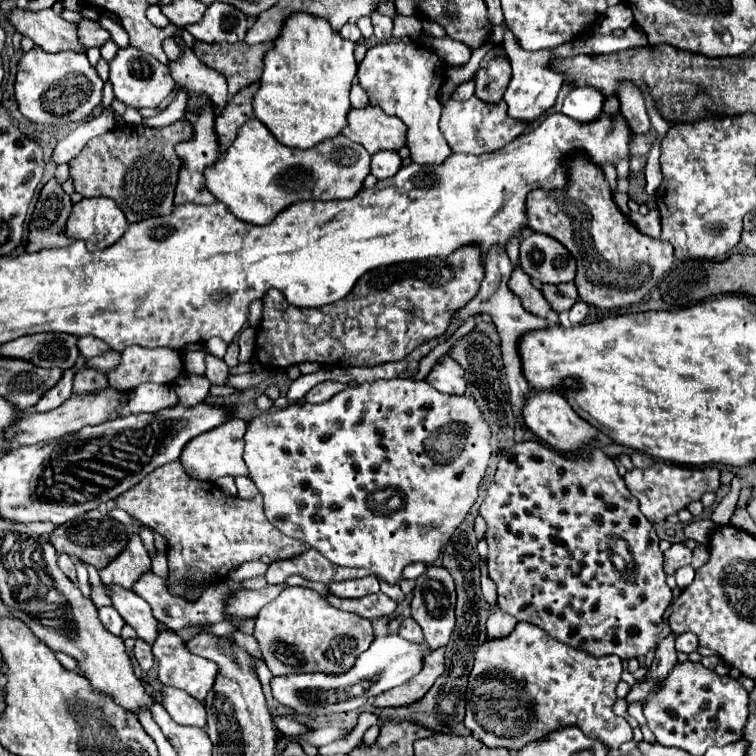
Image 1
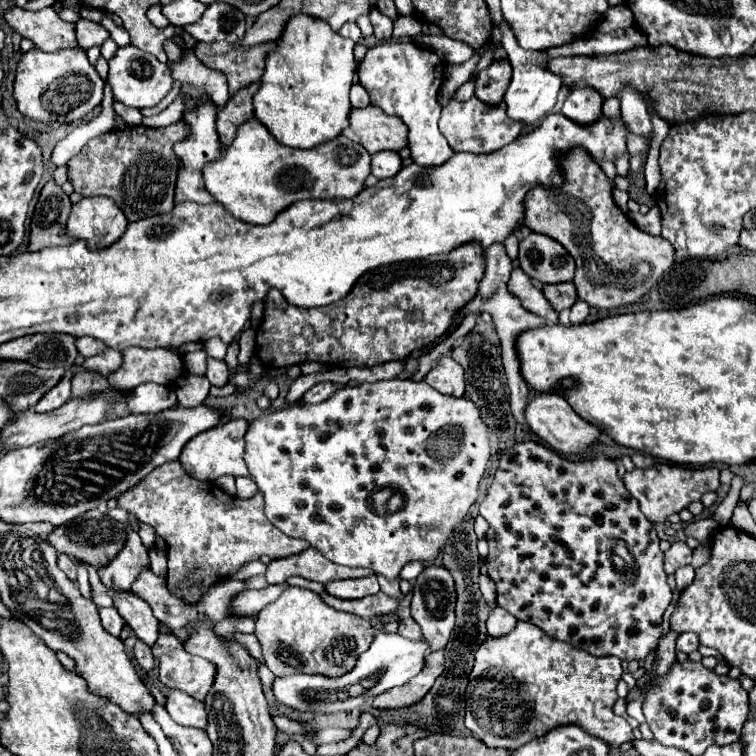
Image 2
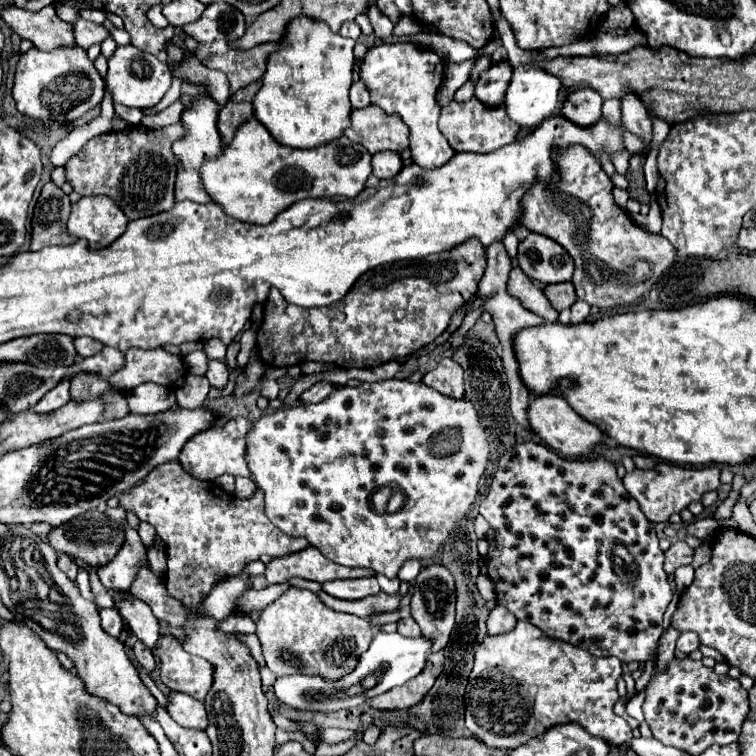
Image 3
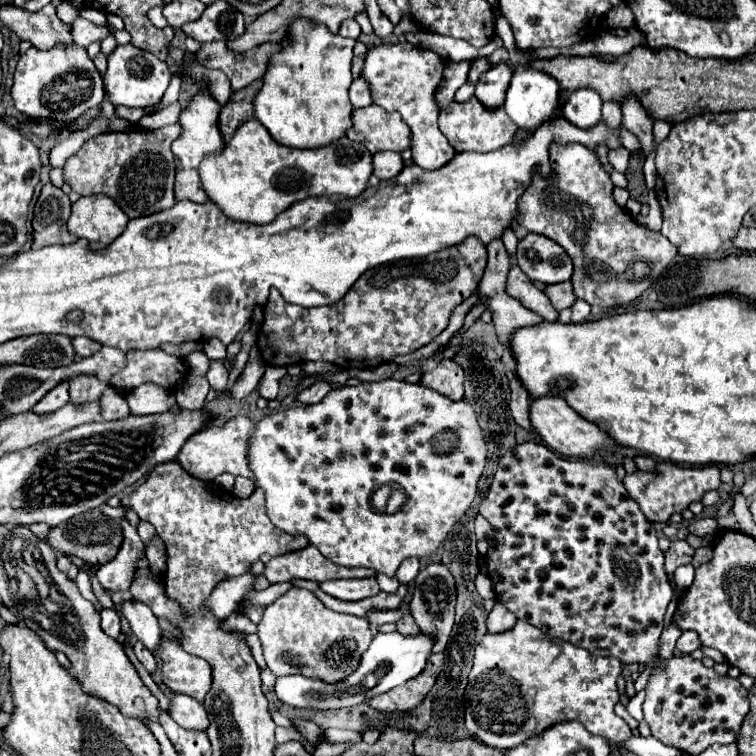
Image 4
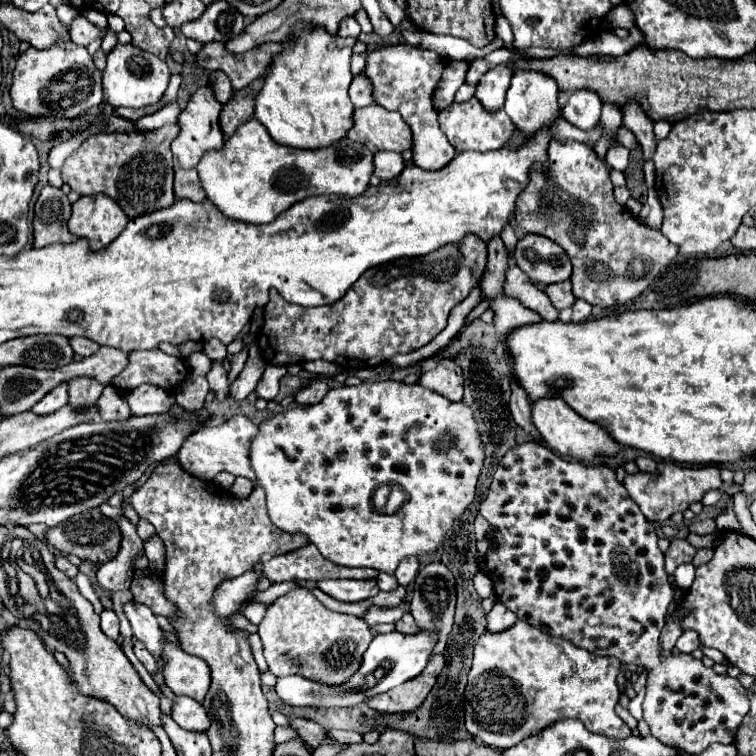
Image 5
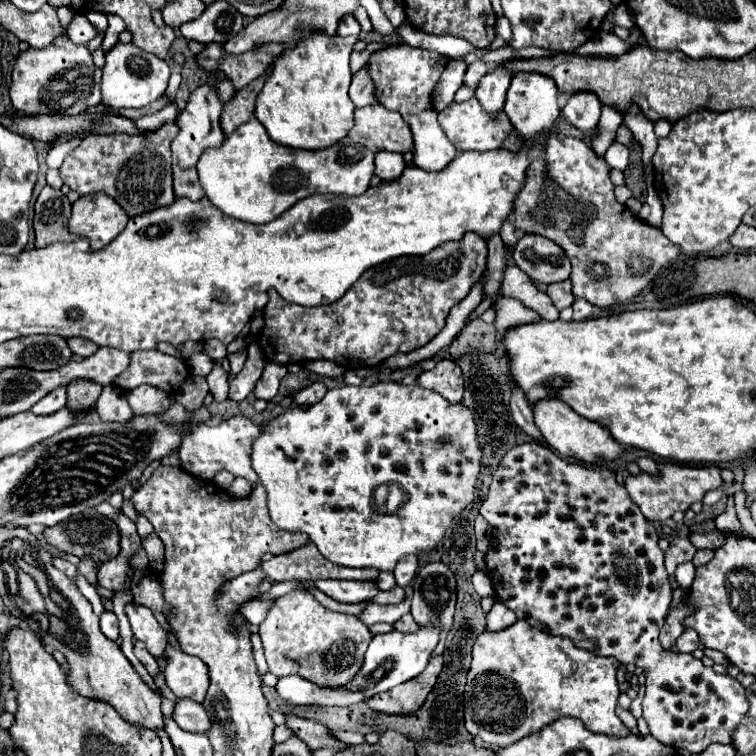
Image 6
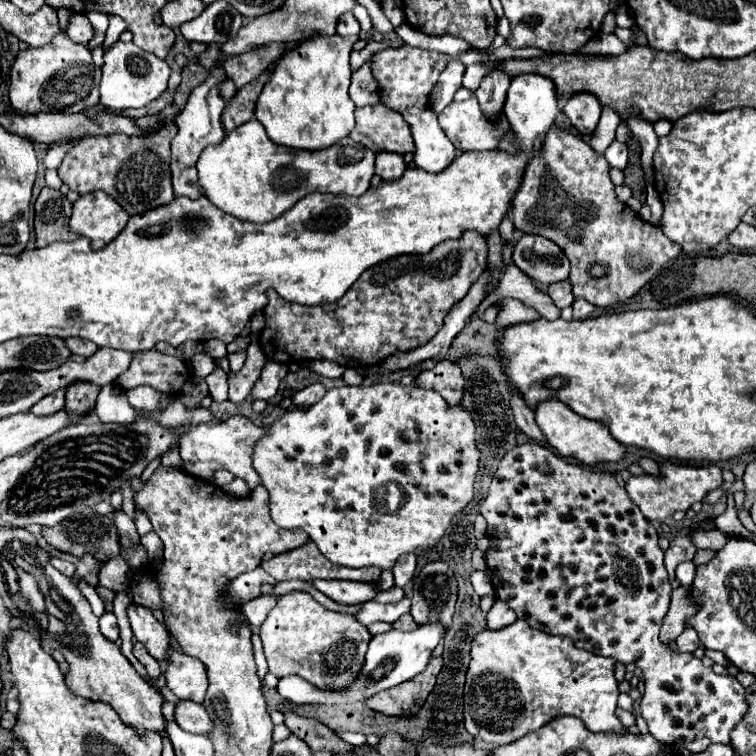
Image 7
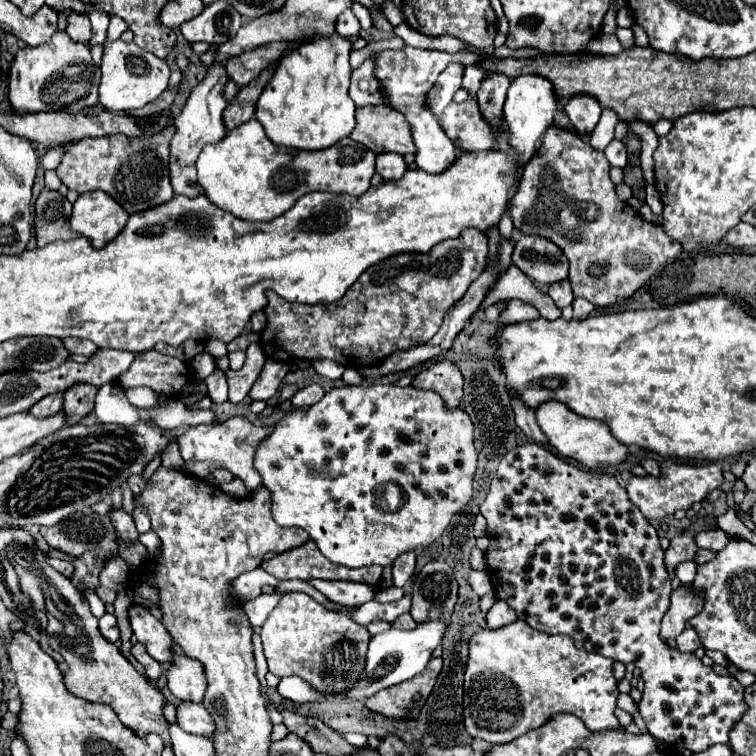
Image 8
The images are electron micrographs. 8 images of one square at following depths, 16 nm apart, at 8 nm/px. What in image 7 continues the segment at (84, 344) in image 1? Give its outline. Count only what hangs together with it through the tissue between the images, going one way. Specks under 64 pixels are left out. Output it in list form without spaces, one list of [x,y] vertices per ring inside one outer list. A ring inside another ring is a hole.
[[[68,338],[66,344],[68,344],[68,348],[70,348],[72,354],[84,356],[84,358],[92,356],[92,354],[98,350],[96,344],[92,344],[92,342],[88,342],[88,340],[80,340],[80,338]]]

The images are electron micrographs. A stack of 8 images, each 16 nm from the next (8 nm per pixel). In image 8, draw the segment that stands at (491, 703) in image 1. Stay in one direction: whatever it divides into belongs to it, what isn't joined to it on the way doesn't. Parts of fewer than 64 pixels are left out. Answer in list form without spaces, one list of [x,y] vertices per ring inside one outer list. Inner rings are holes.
[[[516,620],[504,628],[484,628],[470,640],[470,660],[464,672],[464,726],[474,738],[482,738],[492,746],[508,744],[530,730],[538,730],[556,714],[578,716],[588,730],[620,730],[620,722],[614,716],[618,682],[614,678],[614,660],[578,650],[570,636],[548,636],[530,628],[524,620]]]

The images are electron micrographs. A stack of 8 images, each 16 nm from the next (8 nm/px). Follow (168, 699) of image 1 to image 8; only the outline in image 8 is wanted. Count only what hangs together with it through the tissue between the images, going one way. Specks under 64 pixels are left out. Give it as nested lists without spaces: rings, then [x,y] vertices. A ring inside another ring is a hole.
[[[180,702],[176,706],[176,718],[178,718],[178,726],[190,734],[202,734],[202,736],[212,734],[214,724],[206,708],[202,708],[202,704]]]

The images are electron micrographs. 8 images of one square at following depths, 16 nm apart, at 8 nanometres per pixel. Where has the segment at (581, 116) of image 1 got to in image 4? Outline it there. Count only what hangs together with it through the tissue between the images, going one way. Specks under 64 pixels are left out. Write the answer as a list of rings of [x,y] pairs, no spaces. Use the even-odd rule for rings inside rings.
[[[580,88],[574,90],[570,98],[564,102],[562,116],[566,120],[572,120],[572,124],[580,128],[592,128],[592,124],[596,124],[596,120],[602,118],[600,108],[602,108],[602,98],[598,96],[598,92]]]

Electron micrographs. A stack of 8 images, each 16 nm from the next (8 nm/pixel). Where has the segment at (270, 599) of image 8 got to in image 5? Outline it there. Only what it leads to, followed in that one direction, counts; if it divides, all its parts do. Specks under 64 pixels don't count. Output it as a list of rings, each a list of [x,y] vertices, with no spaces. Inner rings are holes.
[[[254,604],[254,608],[252,608],[252,606],[242,608],[242,614],[244,614],[252,624],[260,624],[260,620],[264,618],[264,612],[266,612],[266,606],[260,606],[260,604]]]

